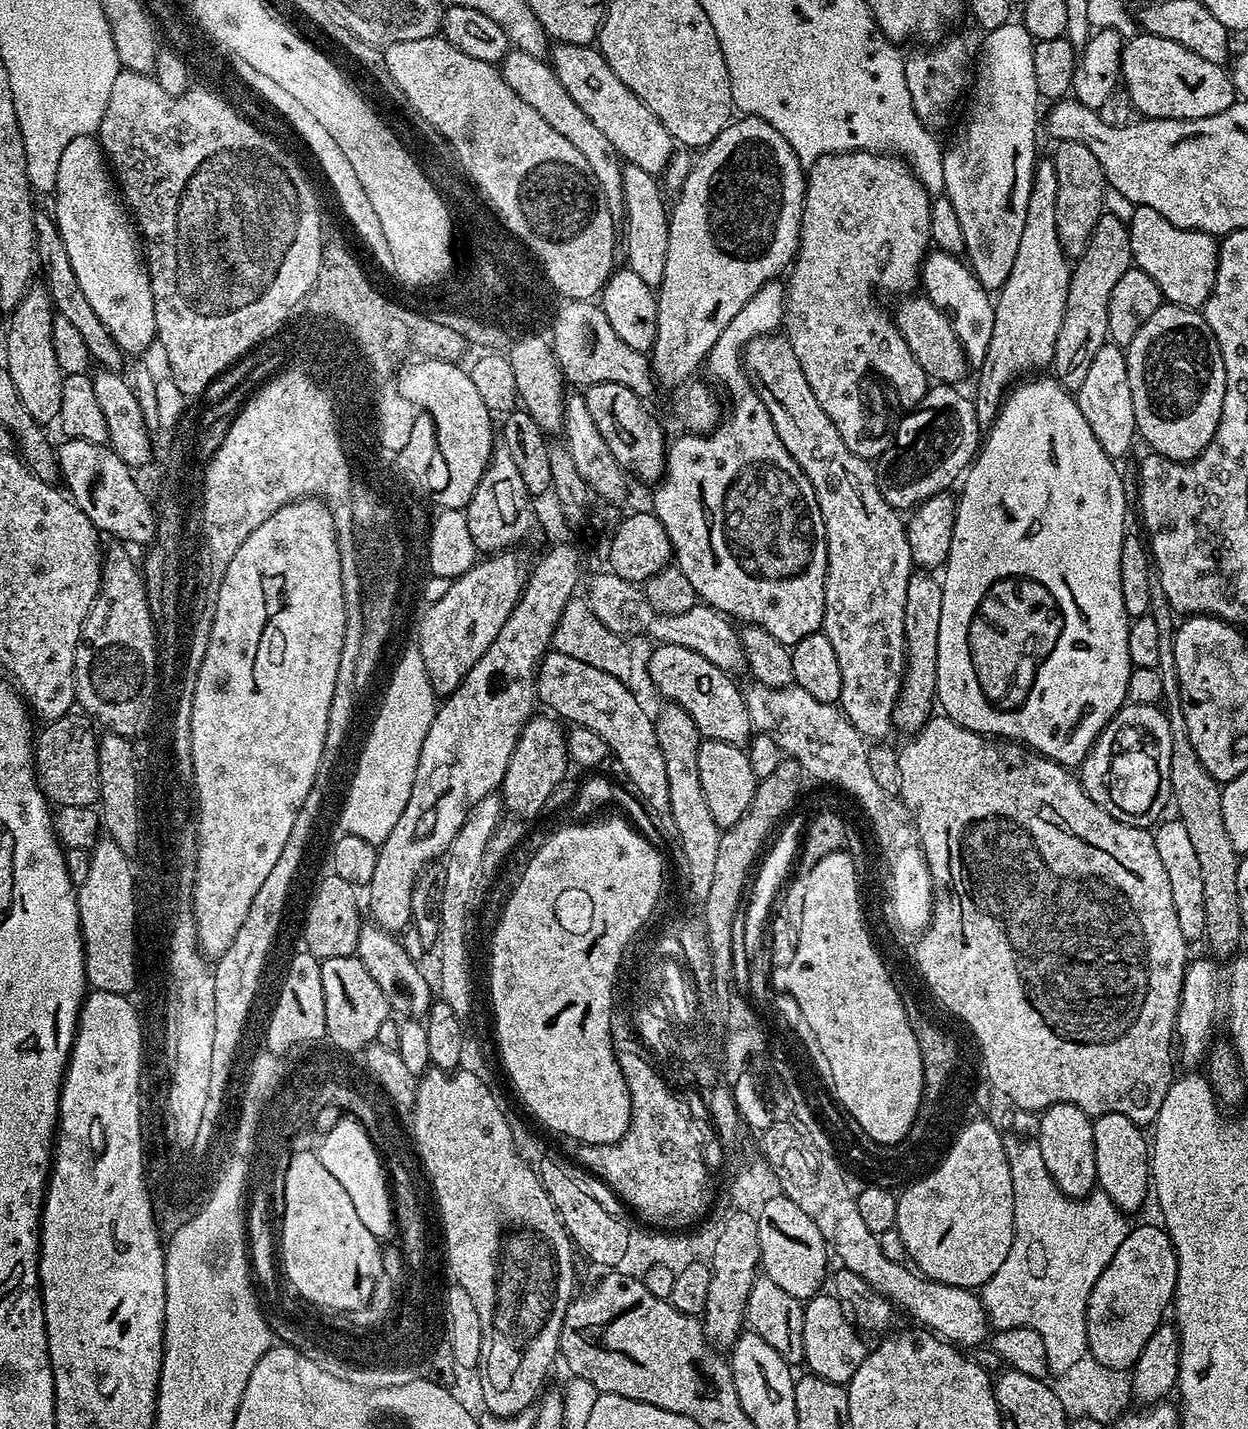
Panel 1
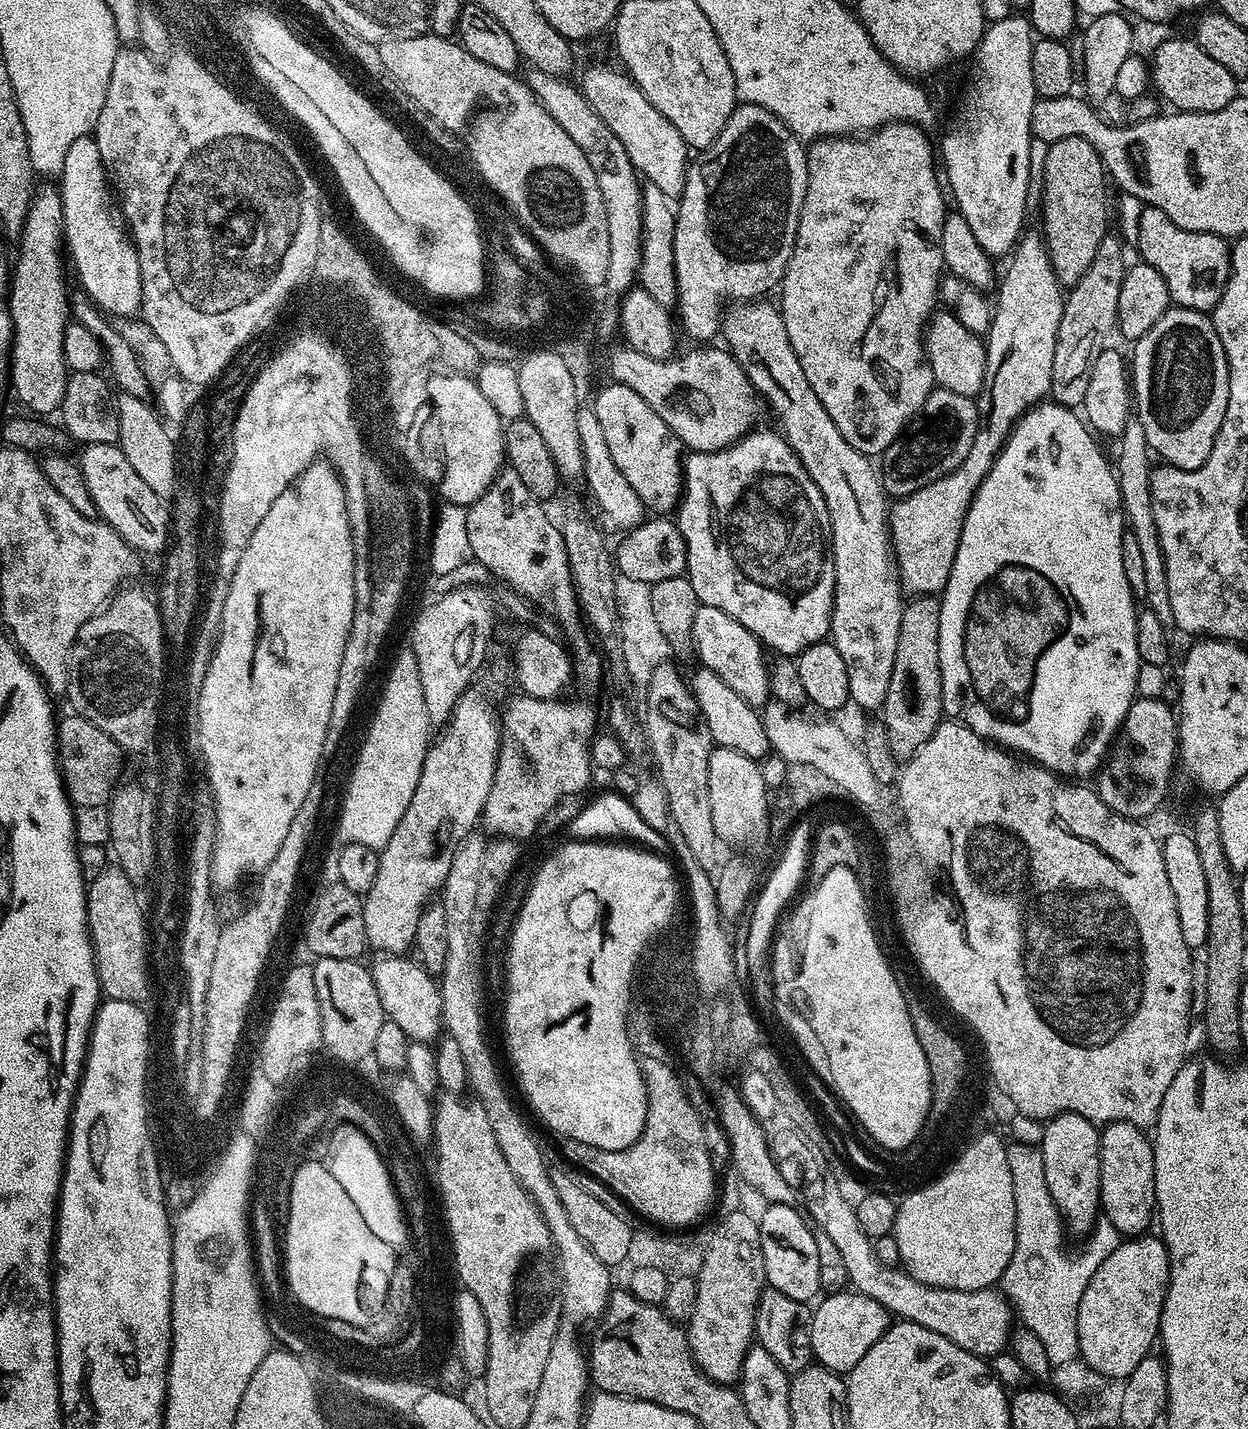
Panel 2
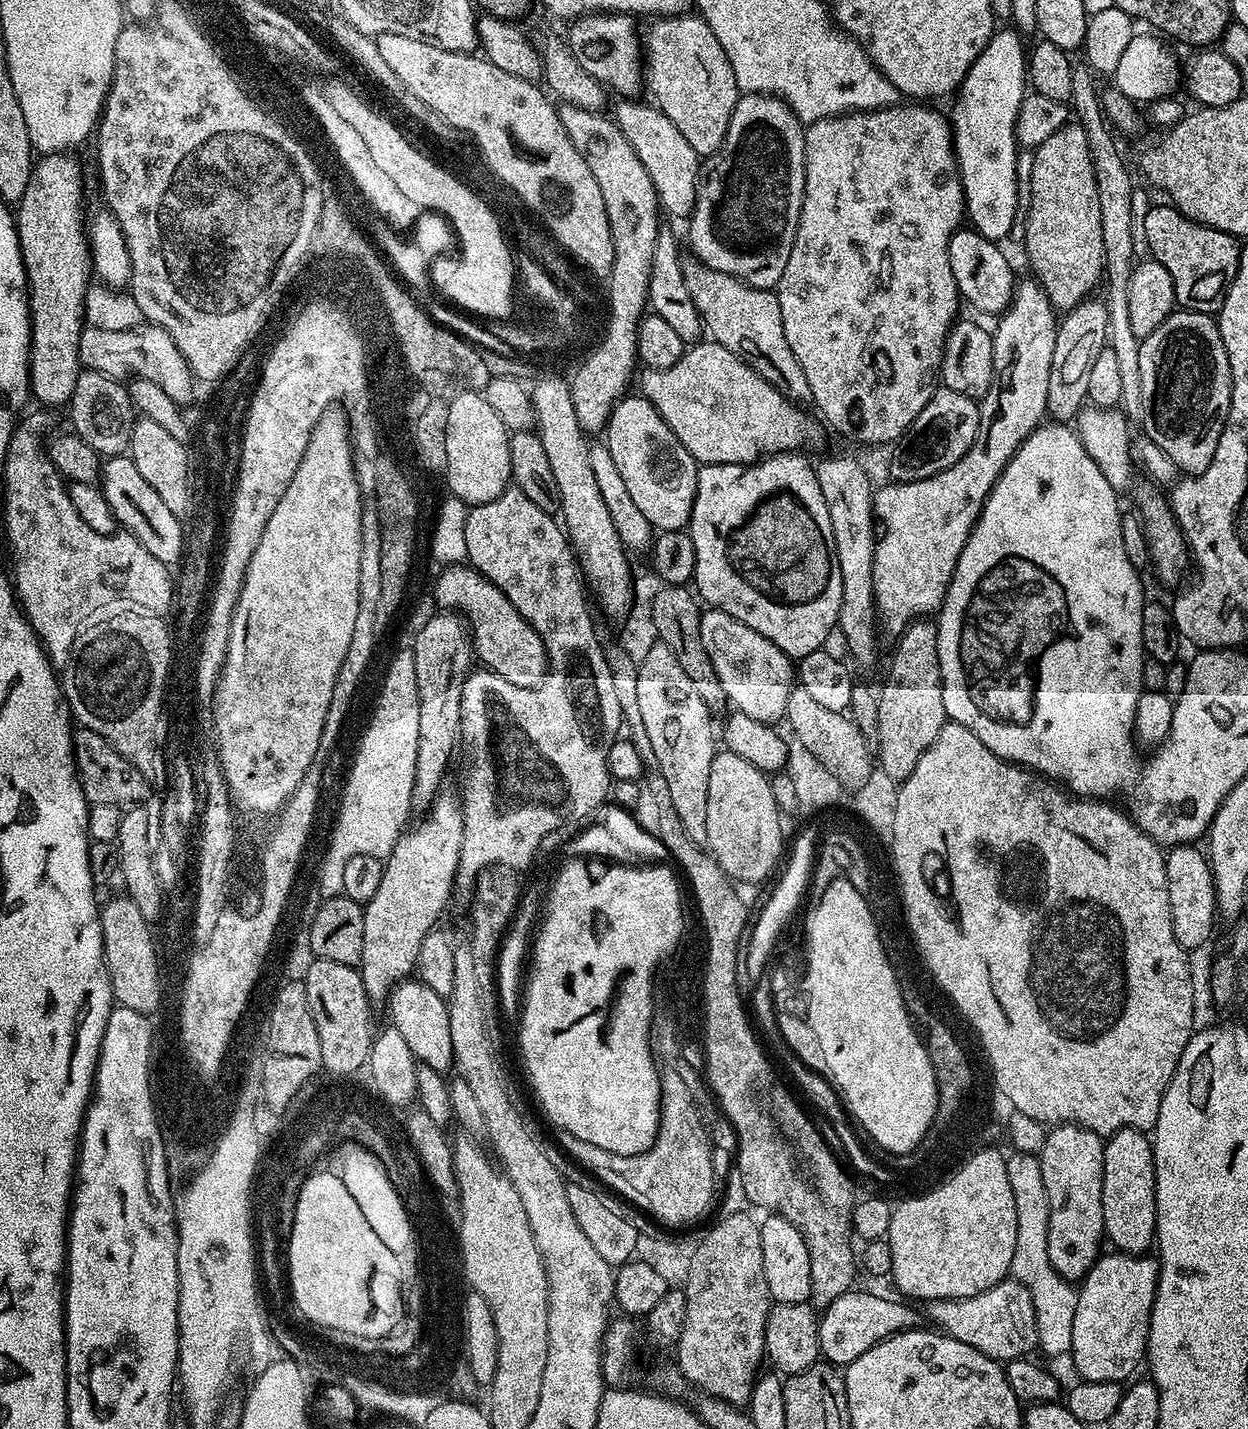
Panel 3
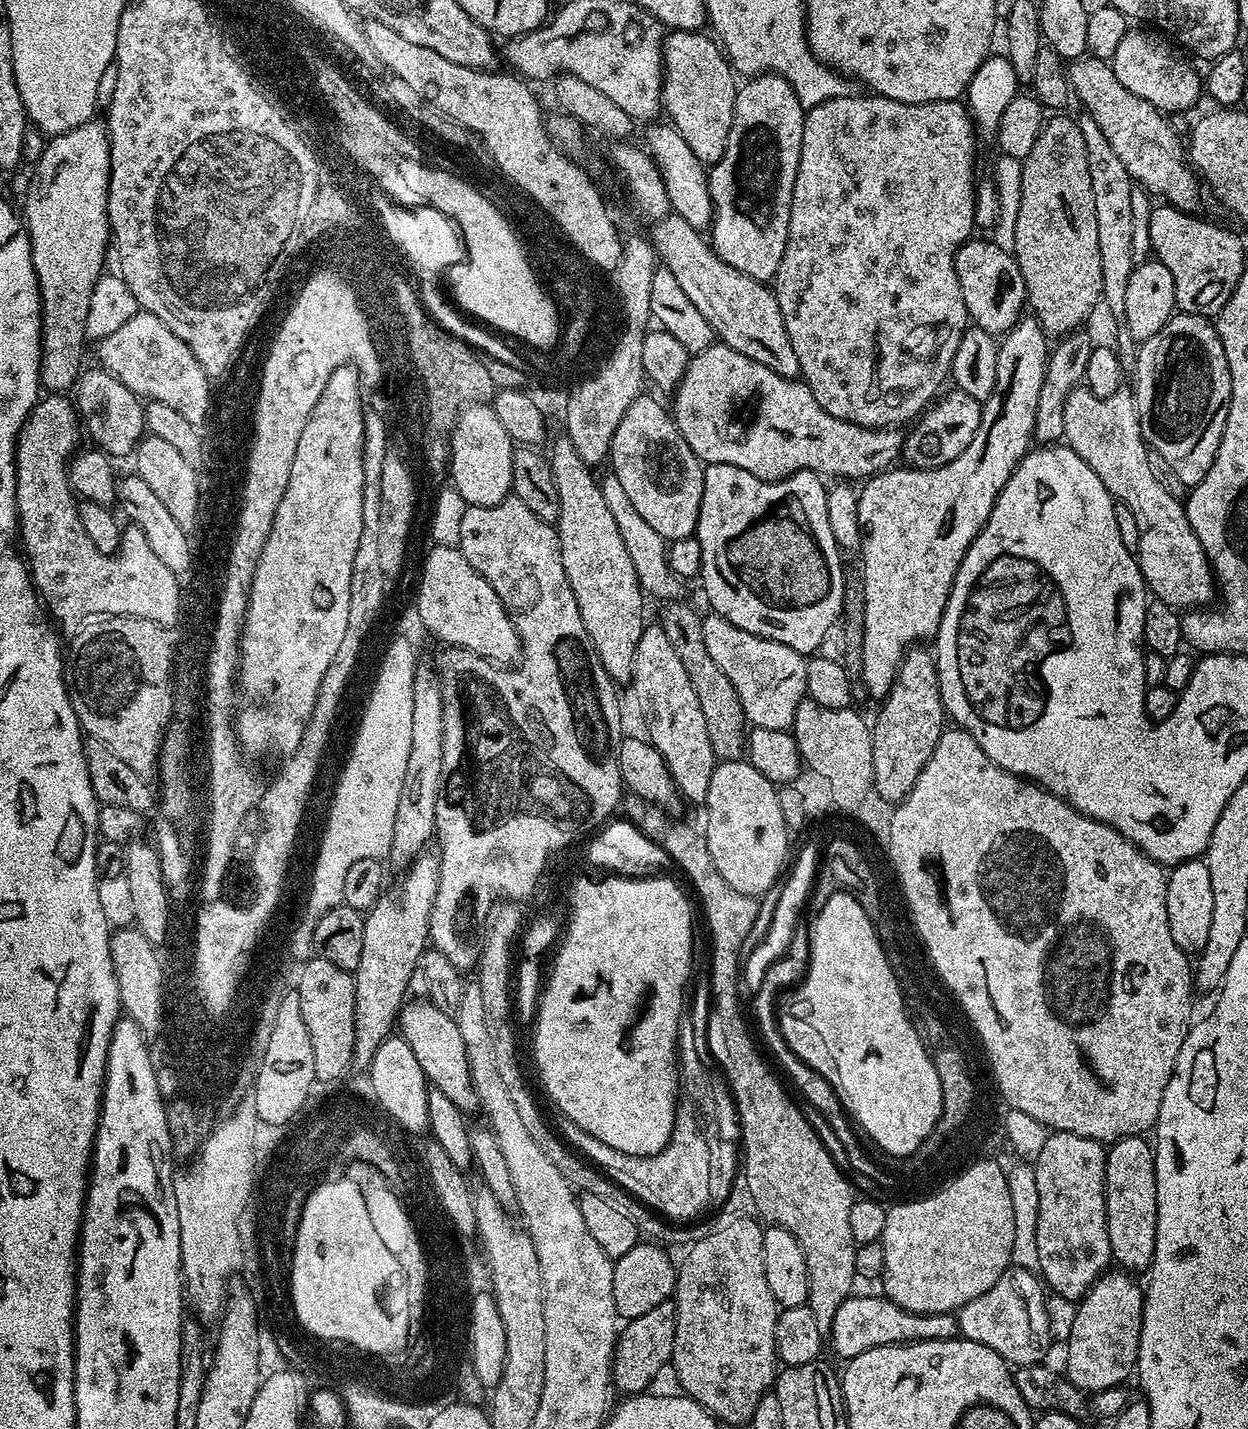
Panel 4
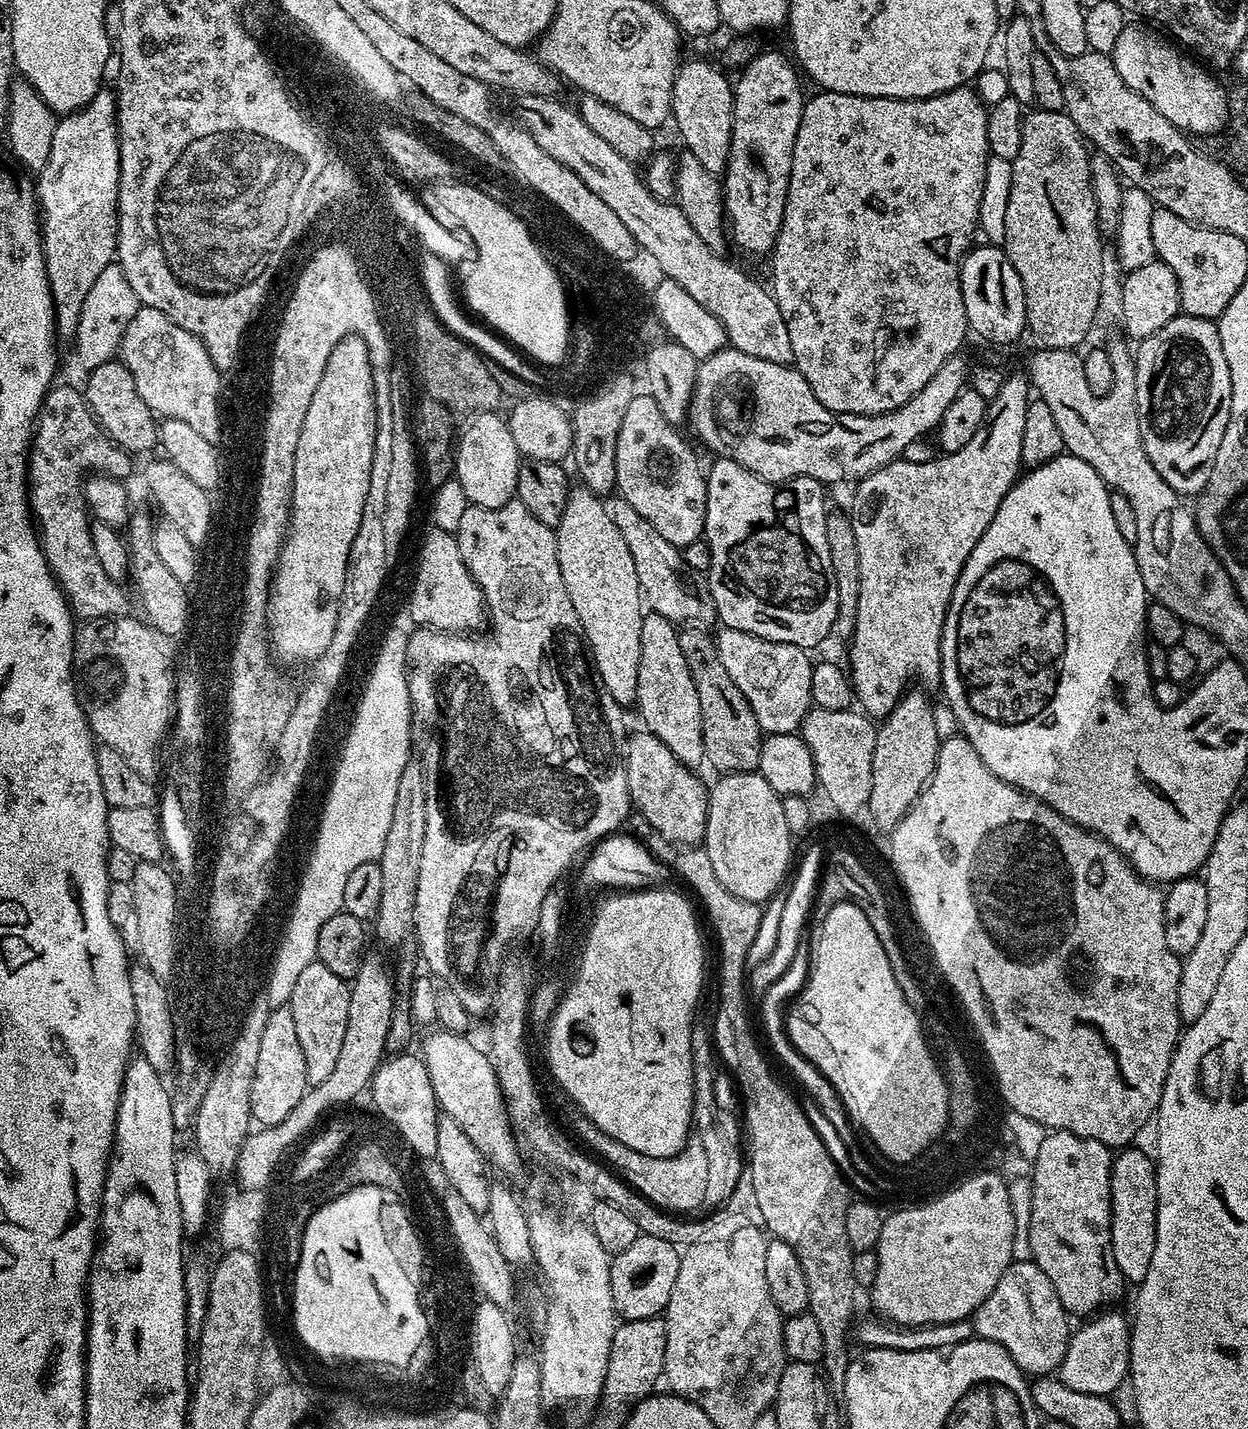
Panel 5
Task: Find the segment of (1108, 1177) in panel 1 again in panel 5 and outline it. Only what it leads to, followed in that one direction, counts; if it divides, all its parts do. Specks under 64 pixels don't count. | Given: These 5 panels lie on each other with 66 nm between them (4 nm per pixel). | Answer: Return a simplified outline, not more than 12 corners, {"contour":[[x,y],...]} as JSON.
{"contour":[[1115,1153],[1110,1242],[1129,1285],[1154,1259],[1156,1162]]}

